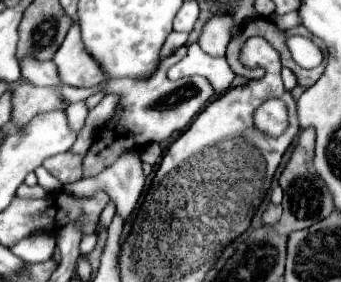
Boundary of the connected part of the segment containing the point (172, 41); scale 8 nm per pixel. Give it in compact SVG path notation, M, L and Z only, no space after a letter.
M172 31L170 35L168 35L168 39L166 39L166 43L164 43L164 47L162 47L162 53L160 53L160 59L164 59L164 57L168 57L168 55L172 55L178 47L182 47L182 45L186 45L186 41L188 41L188 33L176 33L176 31Z

